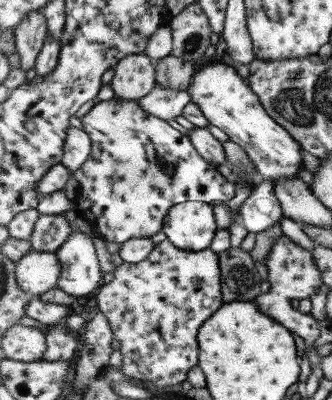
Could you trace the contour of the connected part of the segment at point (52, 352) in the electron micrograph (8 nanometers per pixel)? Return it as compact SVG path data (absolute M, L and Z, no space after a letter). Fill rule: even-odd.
M56 325L47 328L47 350L42 361L71 360L75 359L79 349L76 342L76 334L72 333L64 325Z

